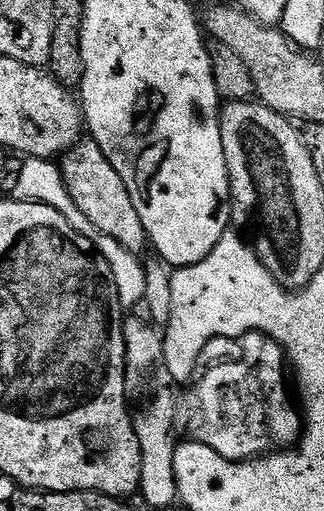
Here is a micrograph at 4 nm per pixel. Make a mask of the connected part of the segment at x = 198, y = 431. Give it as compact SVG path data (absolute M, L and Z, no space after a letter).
M247 332L241 337L240 344L242 357L239 360L218 364L203 374L194 392L194 421L190 424L189 439L216 450L216 454L229 460L252 460L297 444L304 427L304 416L299 405L298 408L294 405L286 385L288 357L282 346L263 332Z

